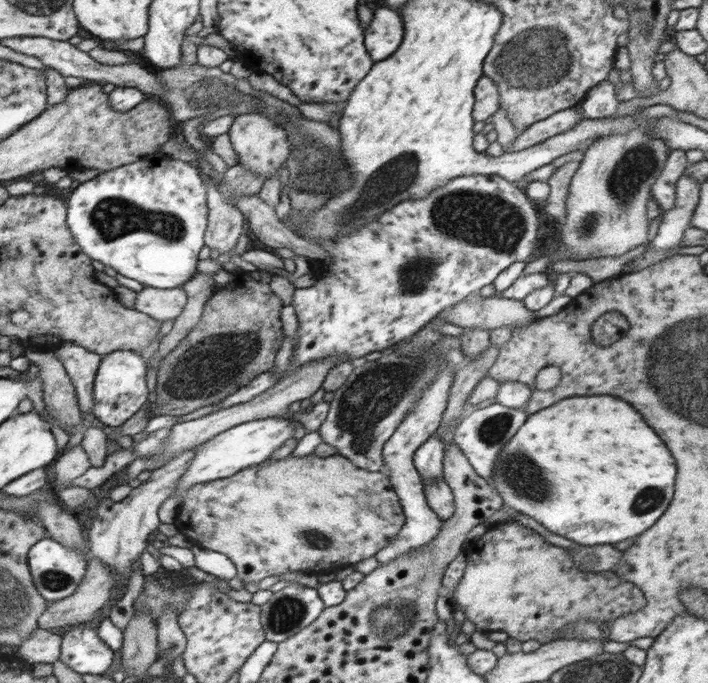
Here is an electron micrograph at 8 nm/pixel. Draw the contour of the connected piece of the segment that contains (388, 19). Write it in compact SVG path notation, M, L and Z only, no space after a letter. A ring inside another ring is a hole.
M381 7L375 10L367 32L367 52L371 52L371 60L379 62L391 56L401 43L403 36L402 18L399 18L393 10Z

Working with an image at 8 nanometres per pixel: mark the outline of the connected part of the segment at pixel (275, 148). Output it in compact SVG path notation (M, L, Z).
M237 113L226 133L233 151L237 153L237 163L243 166L243 169L263 176L263 182L274 176L288 158L288 144L284 140L284 132L273 119L261 113Z

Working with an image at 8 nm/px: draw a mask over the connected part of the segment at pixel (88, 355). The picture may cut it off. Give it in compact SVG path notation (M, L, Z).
M64 341L56 353L59 359L63 361L75 385L81 410L93 414L93 405L95 405L94 384L104 359L103 354L90 351L71 341Z

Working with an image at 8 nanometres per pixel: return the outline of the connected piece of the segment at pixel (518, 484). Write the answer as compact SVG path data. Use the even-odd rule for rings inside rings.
M575 396L575 398L559 400L559 404L553 404L551 408L543 408L543 412L535 412L531 416L528 415L526 419L527 424L519 427L519 436L511 438L509 443L498 453L495 461L494 479L491 484L498 492L504 506L523 515L529 514L535 522L544 526L549 532L553 532L557 536L565 536L567 540L571 540L577 545L613 545L615 542L633 538L633 536L641 534L643 530L647 530L663 514L663 510L669 504L671 494L673 494L675 464L673 464L671 454L667 452L667 448L659 440L659 436L655 436L655 432L643 422L643 418L627 402L623 402L615 396Z

